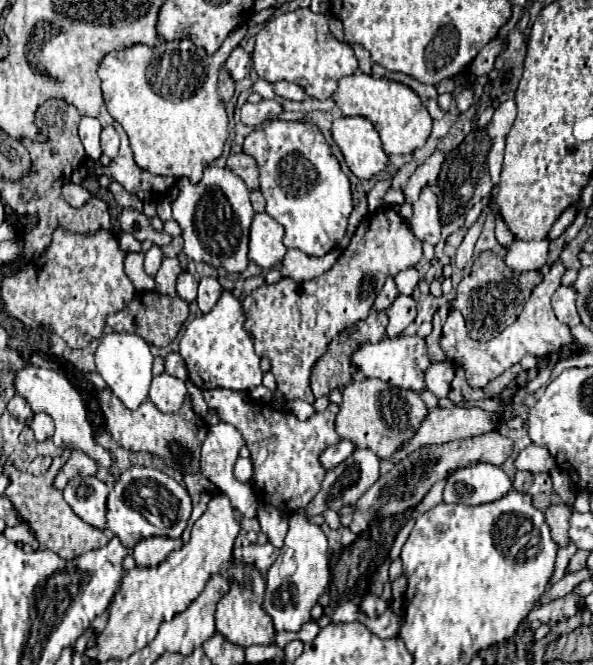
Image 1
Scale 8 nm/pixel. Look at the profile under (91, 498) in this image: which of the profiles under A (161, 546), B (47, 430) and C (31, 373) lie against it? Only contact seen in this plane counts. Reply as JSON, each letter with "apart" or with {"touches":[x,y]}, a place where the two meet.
{"A":"apart","B":"apart","C":{"touches":[101,480]}}

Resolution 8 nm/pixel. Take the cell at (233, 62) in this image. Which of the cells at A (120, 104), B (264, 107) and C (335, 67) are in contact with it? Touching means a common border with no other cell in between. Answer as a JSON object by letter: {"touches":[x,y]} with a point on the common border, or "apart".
{"A":{"touches":[229,55]},"B":"apart","C":{"touches":[251,59]}}

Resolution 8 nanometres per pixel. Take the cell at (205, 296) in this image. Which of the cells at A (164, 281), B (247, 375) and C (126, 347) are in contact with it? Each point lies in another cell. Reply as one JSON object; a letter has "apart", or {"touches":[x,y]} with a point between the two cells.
{"A":"apart","B":{"touches":[215,303]},"C":"apart"}

